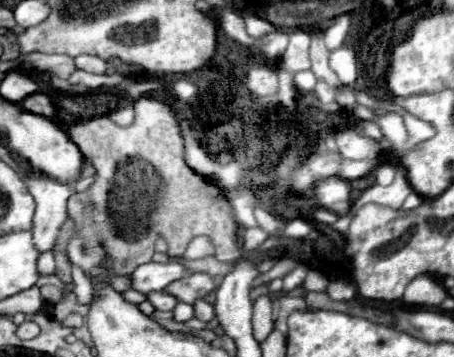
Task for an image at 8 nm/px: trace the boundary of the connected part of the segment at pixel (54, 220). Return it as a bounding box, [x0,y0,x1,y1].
[27,173,75,253]

